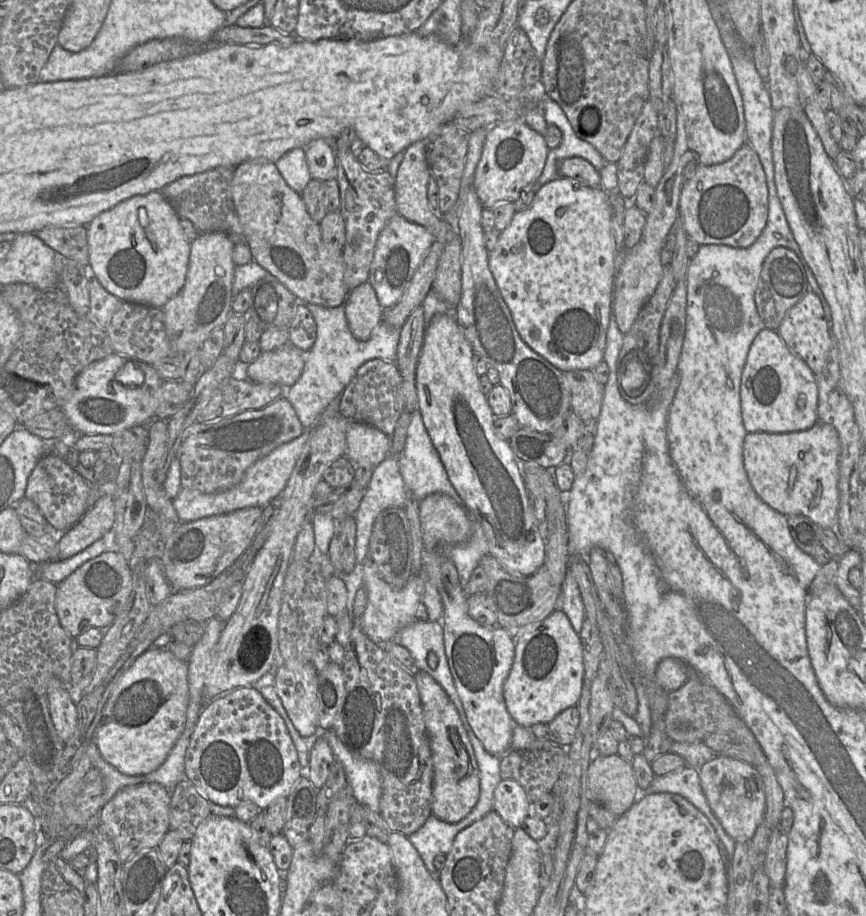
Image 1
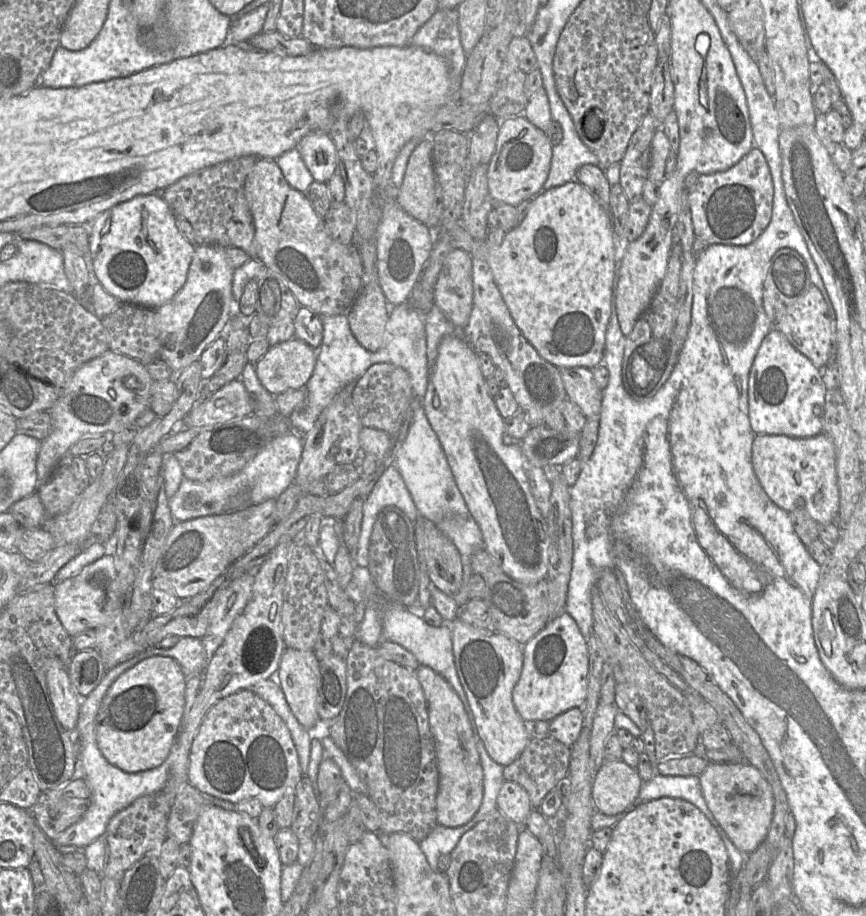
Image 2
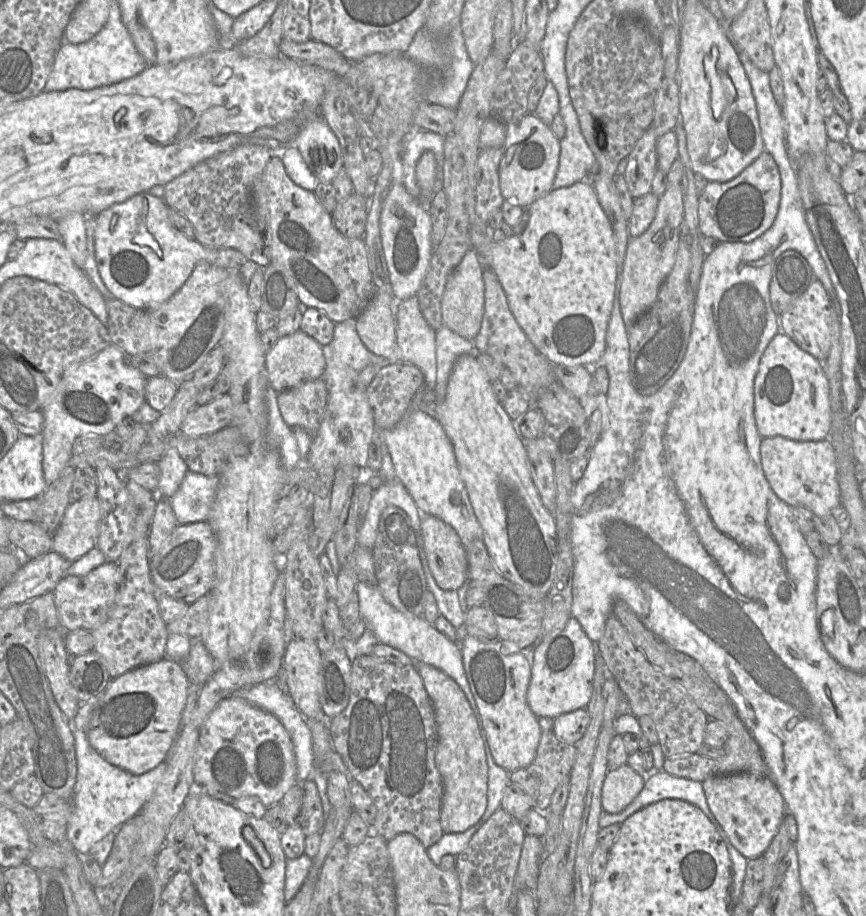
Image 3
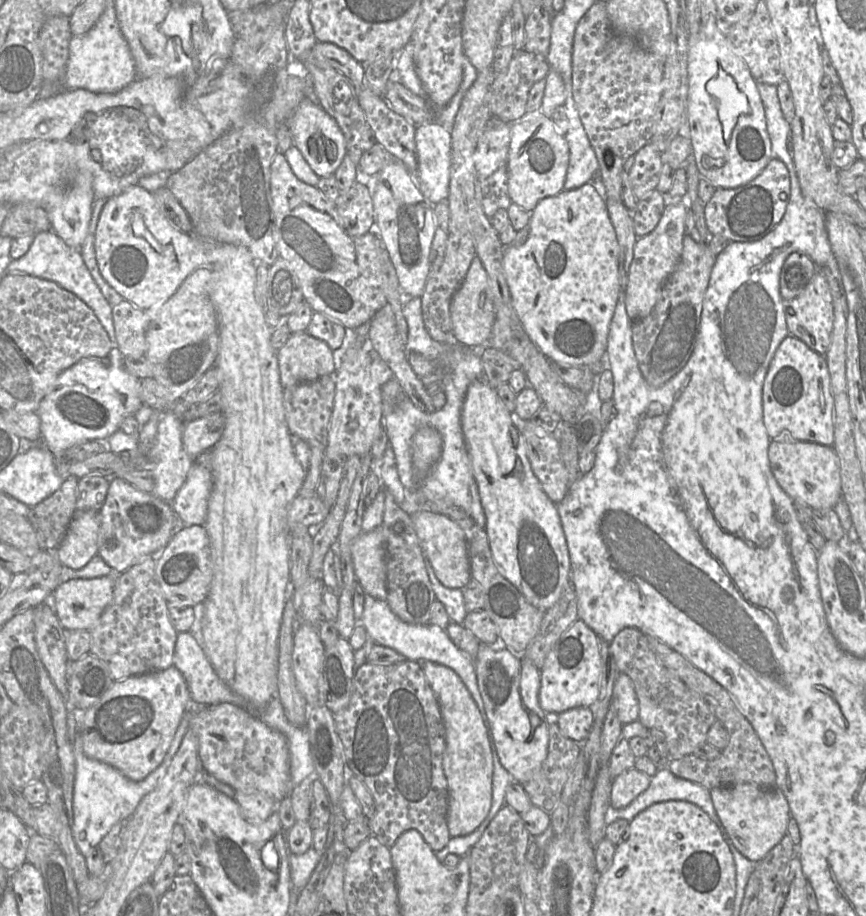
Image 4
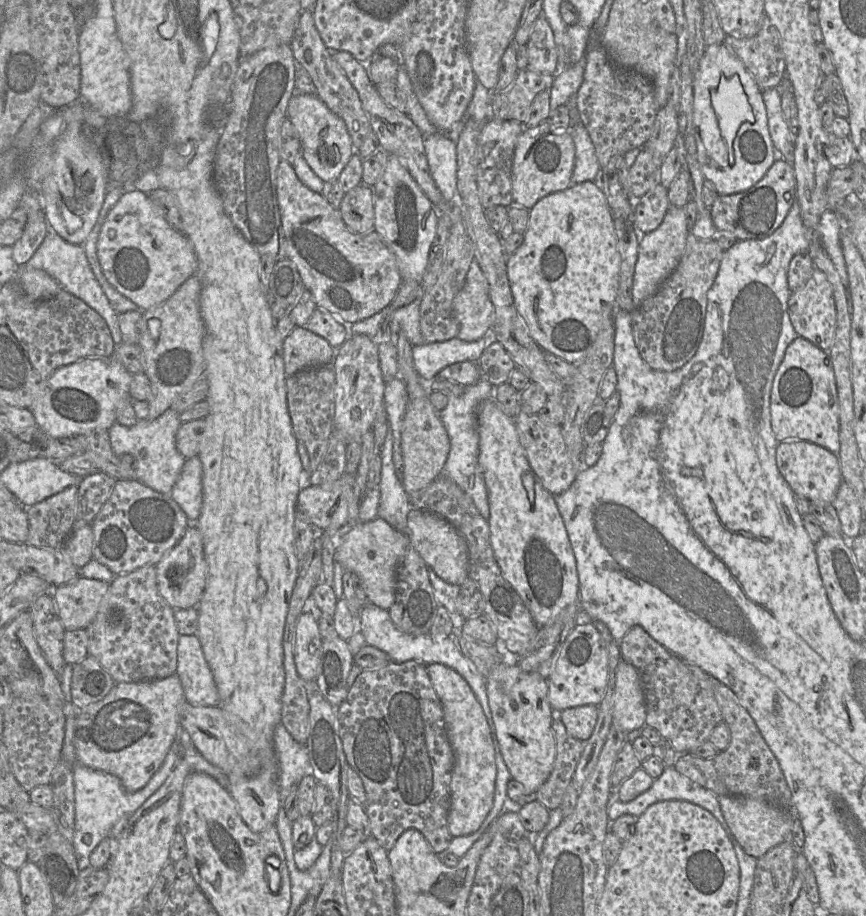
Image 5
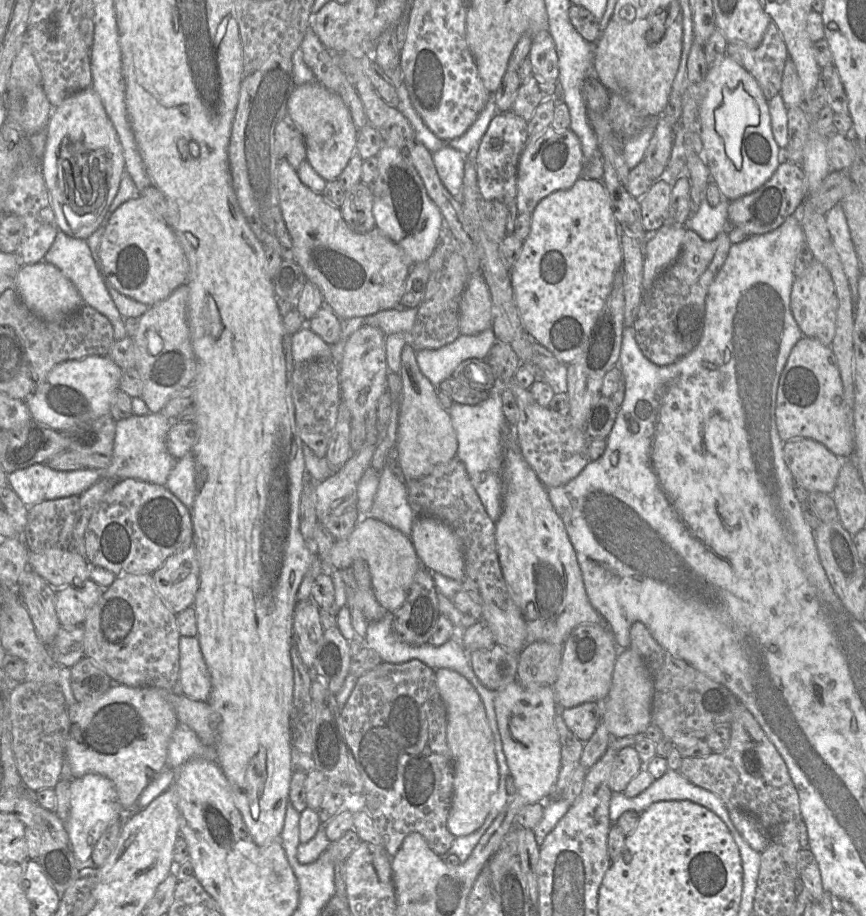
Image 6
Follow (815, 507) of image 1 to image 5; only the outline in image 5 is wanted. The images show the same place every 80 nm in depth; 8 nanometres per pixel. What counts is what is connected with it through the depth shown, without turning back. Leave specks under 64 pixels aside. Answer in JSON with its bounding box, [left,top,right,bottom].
[775,440,842,503]

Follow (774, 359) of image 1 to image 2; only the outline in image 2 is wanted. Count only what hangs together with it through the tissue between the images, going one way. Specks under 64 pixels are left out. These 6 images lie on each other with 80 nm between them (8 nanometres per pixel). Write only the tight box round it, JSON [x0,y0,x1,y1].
[747,327,825,437]

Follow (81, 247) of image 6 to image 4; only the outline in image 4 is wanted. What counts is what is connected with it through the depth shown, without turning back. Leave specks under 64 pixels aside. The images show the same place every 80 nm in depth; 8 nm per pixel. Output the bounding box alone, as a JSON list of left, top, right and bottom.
[5,231,117,345]

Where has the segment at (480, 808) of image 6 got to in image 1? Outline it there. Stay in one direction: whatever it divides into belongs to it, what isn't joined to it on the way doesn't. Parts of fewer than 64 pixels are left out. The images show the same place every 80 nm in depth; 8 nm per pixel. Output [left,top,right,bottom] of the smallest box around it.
[415,670,480,823]

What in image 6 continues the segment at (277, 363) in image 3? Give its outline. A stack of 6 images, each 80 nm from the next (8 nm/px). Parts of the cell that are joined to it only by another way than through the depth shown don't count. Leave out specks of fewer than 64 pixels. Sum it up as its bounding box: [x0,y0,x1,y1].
[292,327,331,364]

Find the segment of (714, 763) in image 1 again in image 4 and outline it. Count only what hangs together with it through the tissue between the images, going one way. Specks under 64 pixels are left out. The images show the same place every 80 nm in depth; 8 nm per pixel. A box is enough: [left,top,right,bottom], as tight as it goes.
[710,783,791,861]

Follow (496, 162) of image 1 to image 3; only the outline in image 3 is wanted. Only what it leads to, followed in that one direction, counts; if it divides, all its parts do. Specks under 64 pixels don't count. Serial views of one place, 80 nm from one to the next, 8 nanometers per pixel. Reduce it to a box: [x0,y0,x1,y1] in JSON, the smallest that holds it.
[499,113,560,208]

